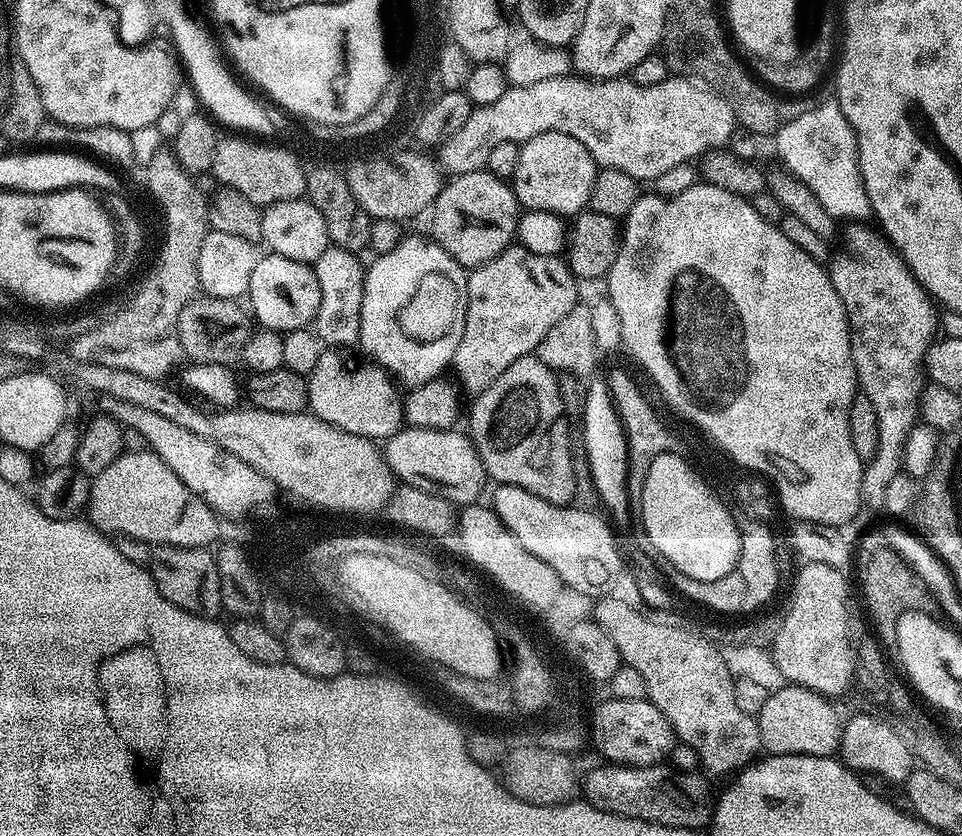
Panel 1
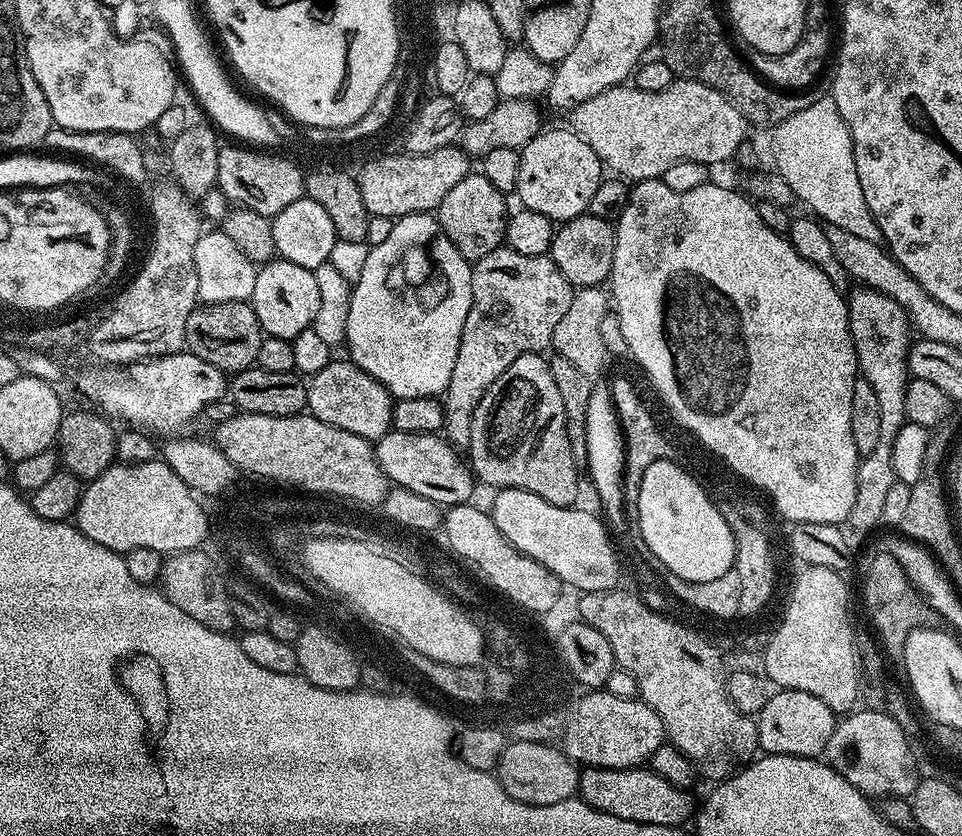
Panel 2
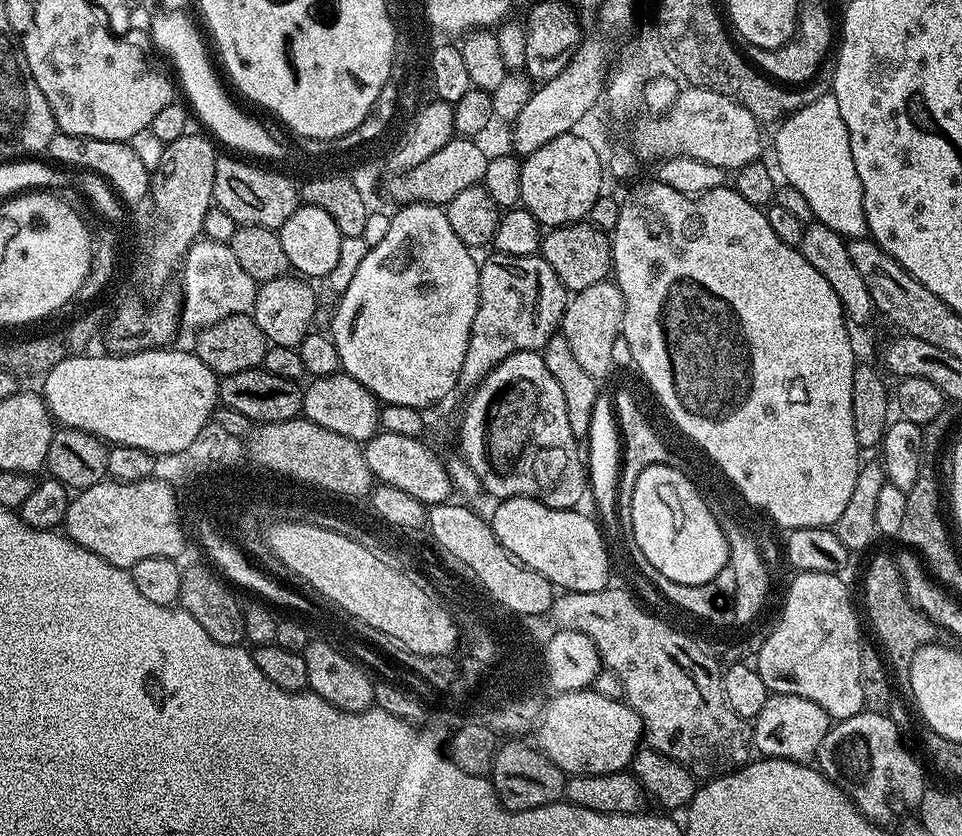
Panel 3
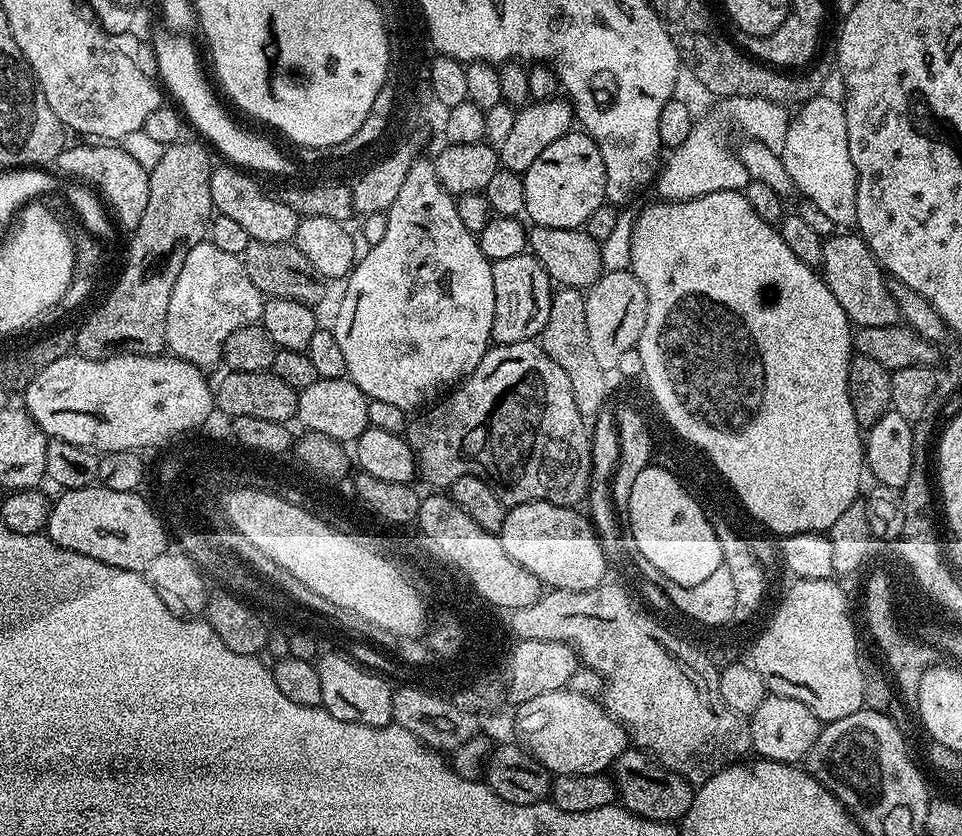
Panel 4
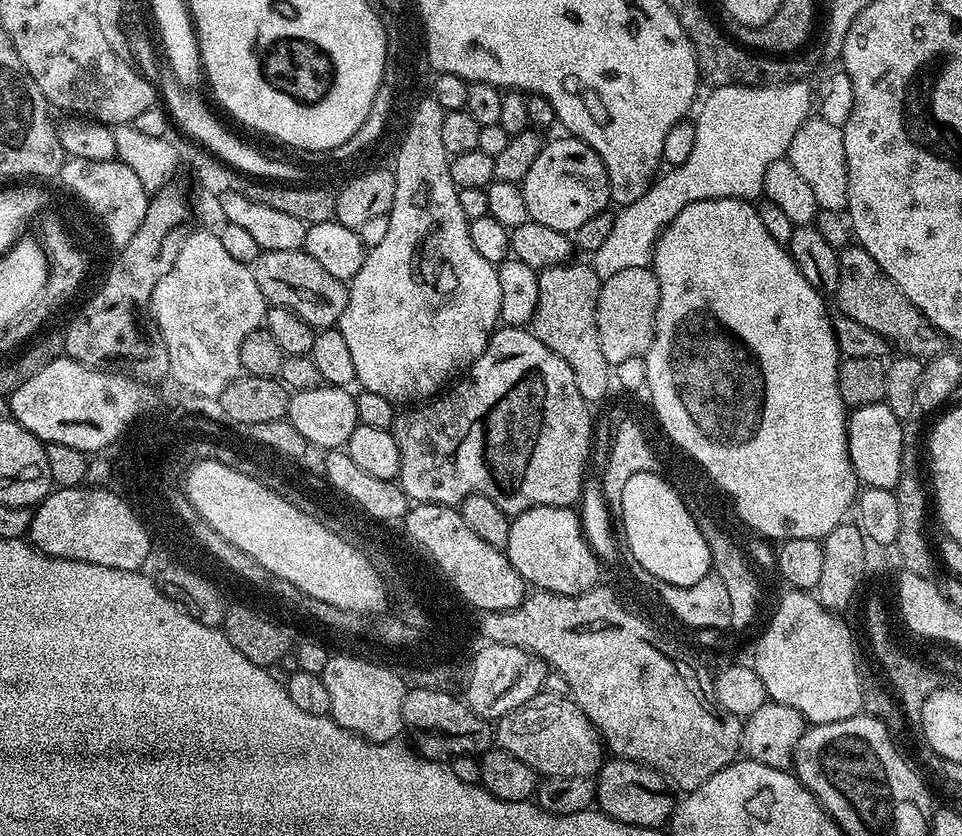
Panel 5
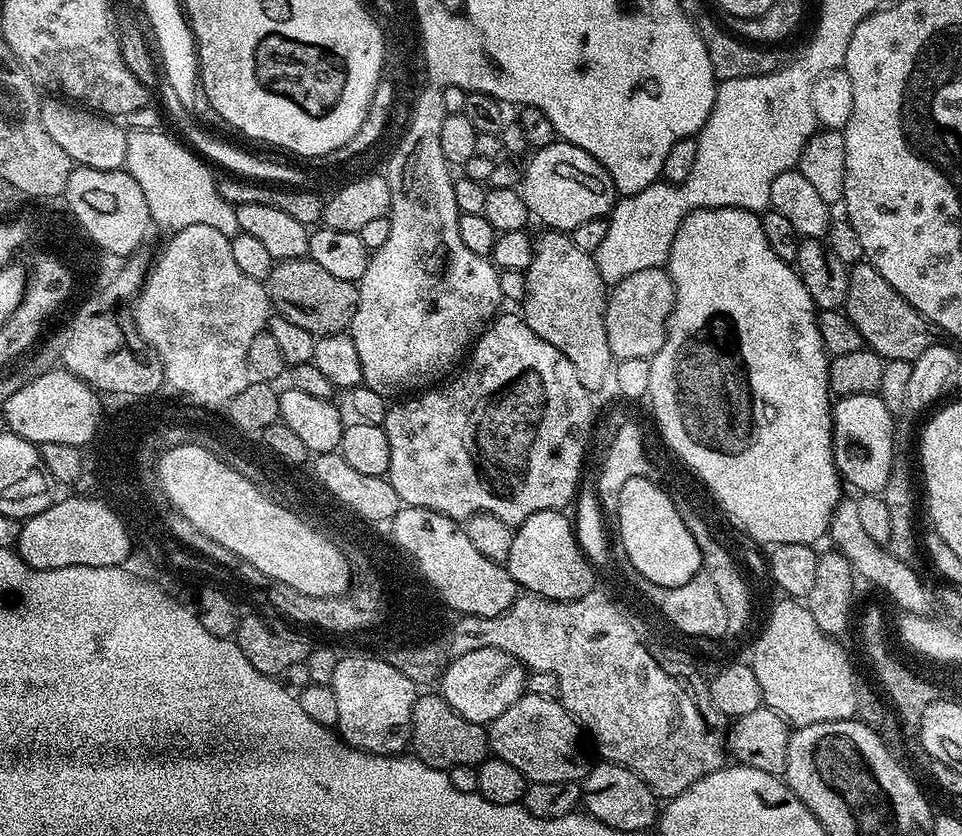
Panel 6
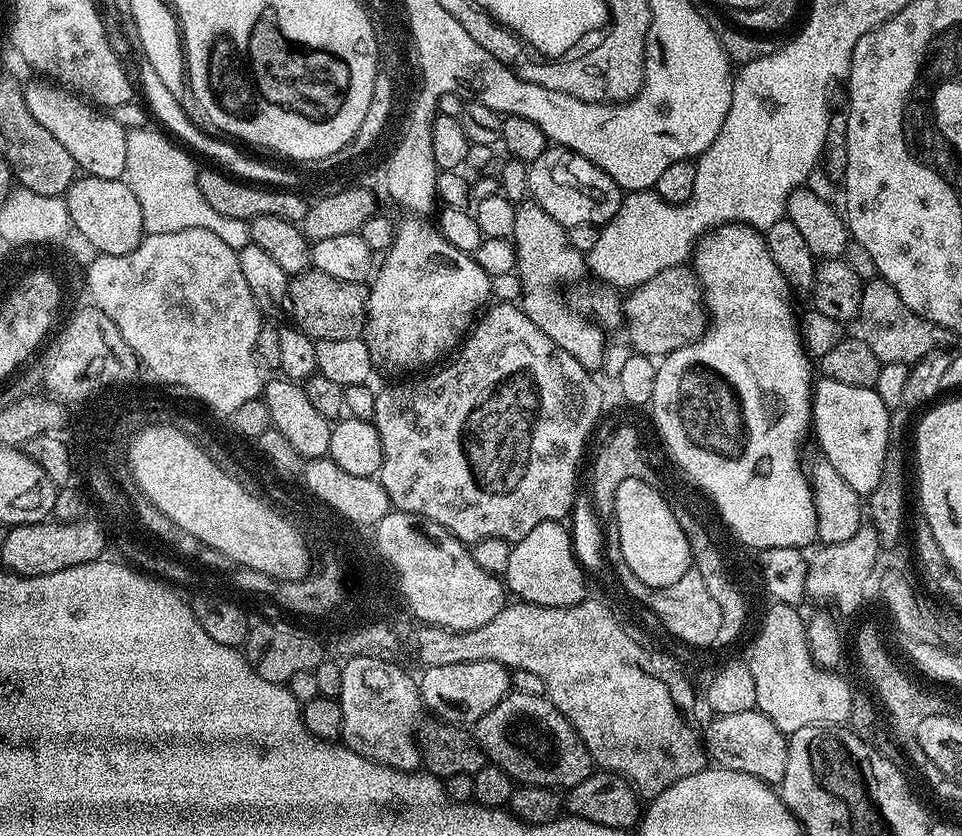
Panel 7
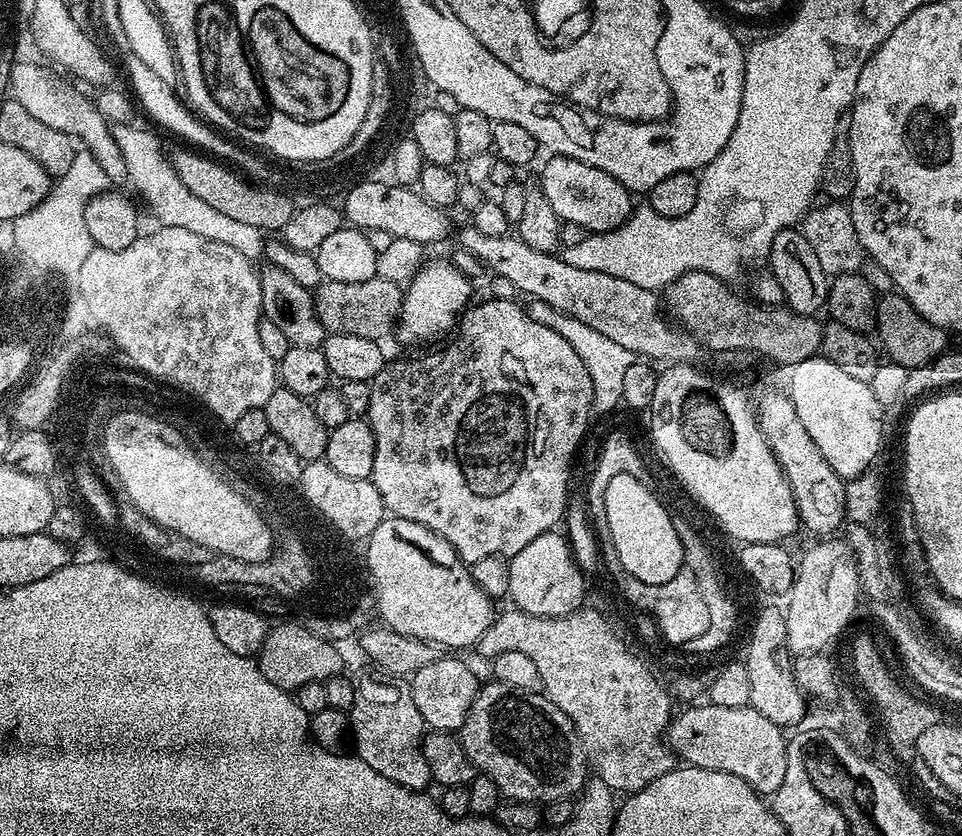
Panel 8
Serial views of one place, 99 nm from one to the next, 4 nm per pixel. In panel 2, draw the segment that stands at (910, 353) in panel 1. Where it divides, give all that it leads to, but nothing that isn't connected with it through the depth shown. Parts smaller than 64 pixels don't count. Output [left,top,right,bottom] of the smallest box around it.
[839,286,910,550]

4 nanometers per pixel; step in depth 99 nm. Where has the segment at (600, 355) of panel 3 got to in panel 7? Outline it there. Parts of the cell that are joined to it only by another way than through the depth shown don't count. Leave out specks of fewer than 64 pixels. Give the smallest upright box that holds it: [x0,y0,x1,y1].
[623,263,708,358]

